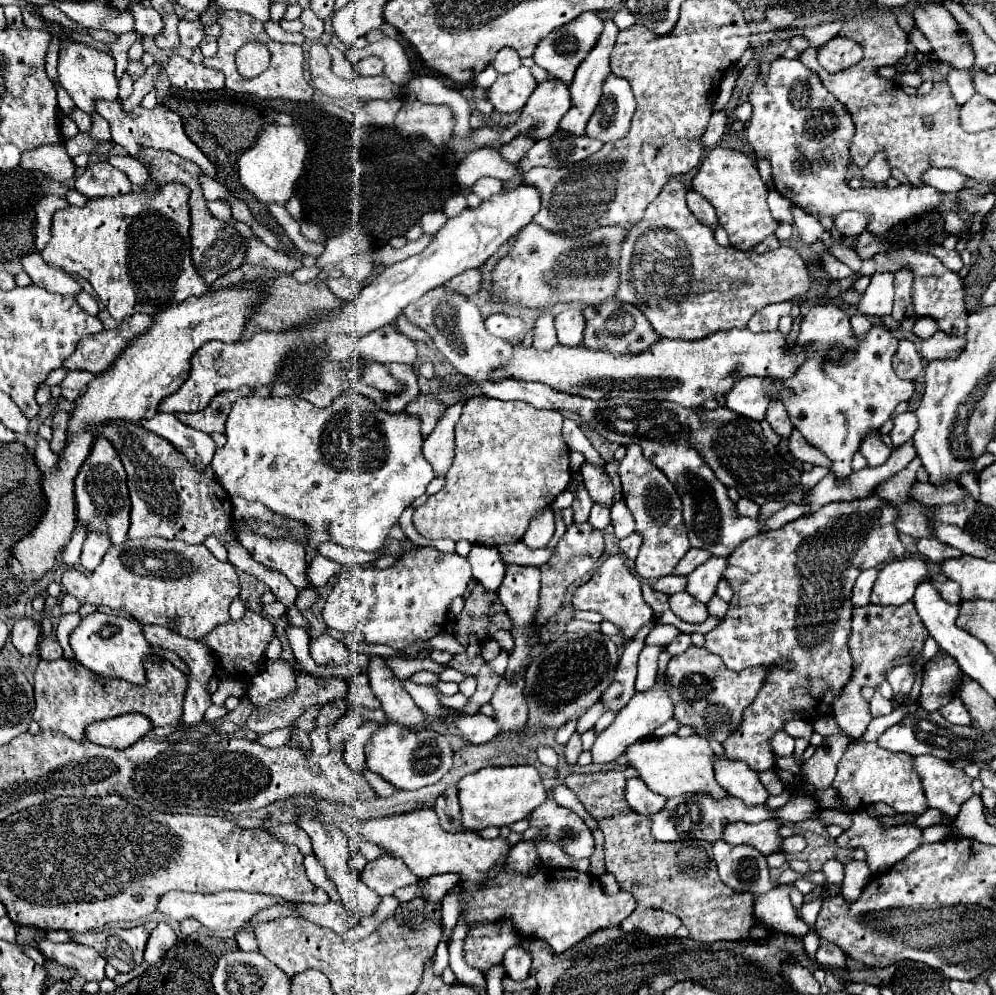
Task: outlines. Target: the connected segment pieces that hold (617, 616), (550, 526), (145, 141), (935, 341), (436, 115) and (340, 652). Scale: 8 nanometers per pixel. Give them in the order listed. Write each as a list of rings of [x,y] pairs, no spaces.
[[[611,555],[607,561],[603,561],[603,565],[597,569],[597,573],[585,585],[577,587],[577,591],[571,597],[571,603],[577,609],[601,613],[607,621],[619,625],[623,629],[623,633],[625,633],[627,639],[631,639],[645,623],[649,623],[653,619],[651,607],[643,601],[641,583],[625,567],[625,559],[621,555]]]
[[[545,507],[545,509],[539,509],[537,515],[531,517],[535,523],[529,523],[529,529],[523,537],[523,543],[531,549],[537,549],[537,547],[545,547],[549,543],[549,539],[553,537],[555,533],[555,521],[553,521],[553,509],[551,507]]]
[[[117,99],[115,103],[99,103],[97,107],[97,113],[103,115],[109,123],[111,123],[111,135],[113,135],[113,141],[121,147],[127,149],[127,153],[131,157],[139,157],[139,151],[143,147],[151,147],[151,149],[157,149],[157,151],[171,151],[195,165],[201,167],[201,171],[211,177],[211,179],[217,179],[215,175],[215,167],[213,163],[201,153],[201,149],[185,135],[183,131],[183,123],[181,123],[181,117],[173,111],[167,111],[167,109],[153,109],[153,111],[147,111],[143,109],[141,105],[135,107],[131,113],[125,113],[121,109],[121,99]]]
[[[937,331],[929,339],[921,343],[921,357],[925,361],[935,359],[955,359],[963,351],[963,337],[949,337],[943,335],[943,331]]]
[[[405,101],[395,115],[395,129],[405,137],[421,137],[433,145],[443,145],[451,139],[453,129],[451,109],[445,105],[427,105],[419,101]]]
[[[329,635],[311,637],[309,649],[311,649],[311,657],[321,667],[337,667],[337,665],[347,663],[347,659],[349,659],[345,645]]]

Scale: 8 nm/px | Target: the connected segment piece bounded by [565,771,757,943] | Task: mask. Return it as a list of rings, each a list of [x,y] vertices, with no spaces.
[[[621,771],[567,775],[565,779],[565,785],[575,791],[585,809],[599,821],[599,829],[605,835],[605,867],[607,873],[617,877],[621,891],[635,895],[641,907],[653,907],[677,915],[689,929],[689,937],[695,941],[753,941],[755,937],[751,931],[757,927],[753,913],[755,897],[751,893],[735,893],[719,879],[711,843],[679,841],[675,845],[651,839],[649,817],[635,815],[635,811],[627,807],[625,781],[627,779]]]

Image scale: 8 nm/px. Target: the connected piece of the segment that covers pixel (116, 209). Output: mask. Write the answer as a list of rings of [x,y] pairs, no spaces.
[[[165,183],[149,195],[145,191],[131,191],[117,197],[89,199],[83,207],[67,205],[53,213],[51,239],[41,251],[41,257],[47,265],[87,279],[115,321],[123,321],[135,313],[153,315],[191,295],[203,295],[207,285],[199,279],[199,273],[191,263],[189,193],[191,191],[181,183]]]

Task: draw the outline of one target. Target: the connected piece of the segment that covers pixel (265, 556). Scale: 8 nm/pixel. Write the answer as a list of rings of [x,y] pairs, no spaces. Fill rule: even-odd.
[[[239,521],[239,541],[257,563],[283,573],[297,587],[297,591],[309,587],[303,545],[295,541],[277,541],[259,537],[243,521]]]

